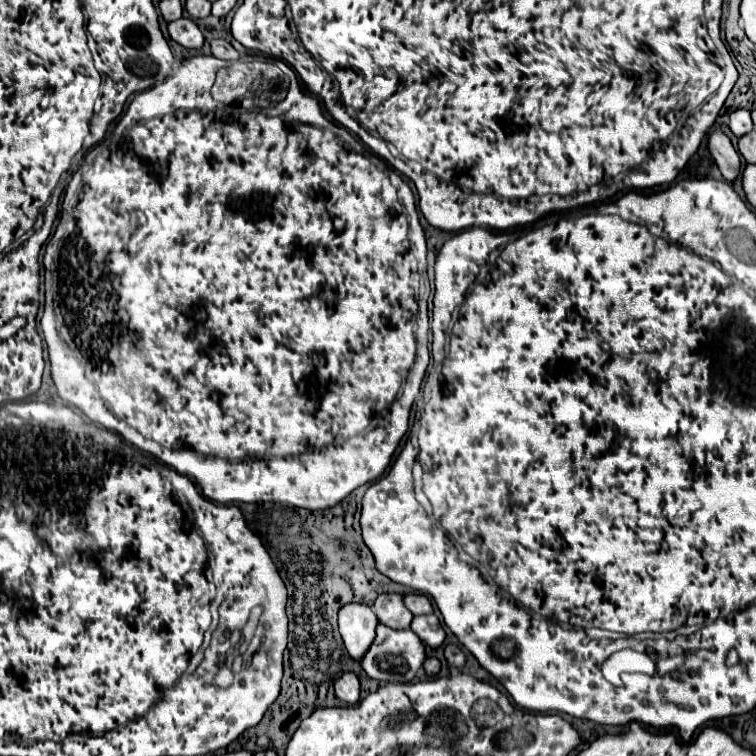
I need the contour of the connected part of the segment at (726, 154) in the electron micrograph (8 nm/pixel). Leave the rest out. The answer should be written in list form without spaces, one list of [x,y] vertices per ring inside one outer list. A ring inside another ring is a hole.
[[[714,130],[708,136],[708,150],[710,156],[714,158],[718,170],[722,172],[722,176],[732,182],[738,178],[740,174],[740,154],[734,150],[730,138],[718,130]]]

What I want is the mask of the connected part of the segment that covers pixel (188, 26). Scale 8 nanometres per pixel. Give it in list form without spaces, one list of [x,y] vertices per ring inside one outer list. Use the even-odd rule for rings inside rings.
[[[180,18],[168,24],[168,34],[184,48],[202,48],[204,36],[192,18]]]

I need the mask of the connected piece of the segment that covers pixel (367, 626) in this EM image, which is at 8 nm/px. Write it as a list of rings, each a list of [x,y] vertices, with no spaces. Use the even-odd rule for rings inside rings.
[[[352,602],[352,604],[346,604],[344,608],[340,608],[340,612],[338,612],[340,634],[342,634],[348,654],[354,660],[364,656],[364,652],[370,648],[370,644],[376,636],[376,632],[374,632],[376,624],[378,624],[378,618],[376,618],[374,610],[366,604]]]

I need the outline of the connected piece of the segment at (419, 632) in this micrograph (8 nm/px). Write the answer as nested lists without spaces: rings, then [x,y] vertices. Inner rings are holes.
[[[434,614],[414,616],[410,630],[422,640],[422,644],[426,644],[430,648],[438,648],[446,638],[446,634],[444,634],[444,630],[442,630],[442,626]]]

